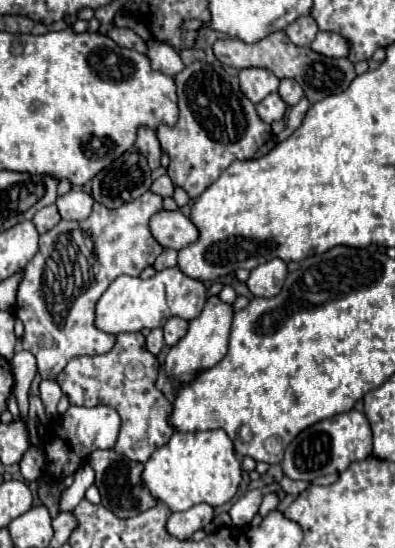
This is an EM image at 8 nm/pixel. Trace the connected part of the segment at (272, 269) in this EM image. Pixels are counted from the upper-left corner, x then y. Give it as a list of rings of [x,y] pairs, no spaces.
[[[271,259],[251,271],[247,287],[255,297],[275,297],[279,295],[287,277],[287,263],[281,259]]]

